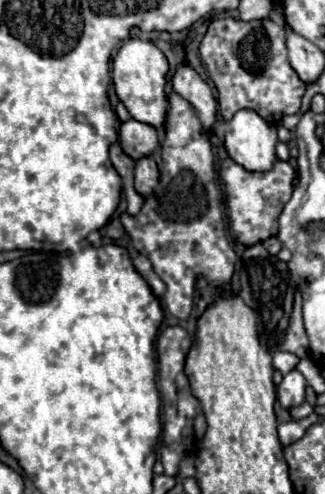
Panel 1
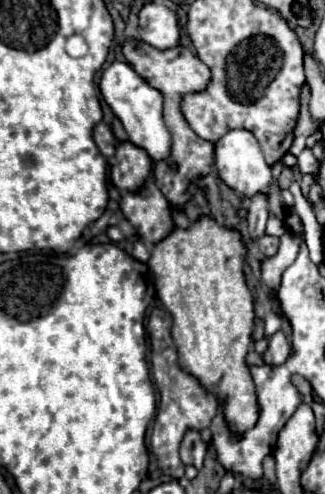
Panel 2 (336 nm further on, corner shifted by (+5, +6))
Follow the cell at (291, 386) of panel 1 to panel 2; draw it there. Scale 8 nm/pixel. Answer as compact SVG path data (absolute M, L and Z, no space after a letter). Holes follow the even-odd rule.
M277 331L277 333L269 339L269 349L267 349L267 353L263 355L263 359L265 359L267 365L279 367L279 365L283 365L283 361L287 361L289 355L291 355L291 345L289 345L287 337L283 335L283 331Z

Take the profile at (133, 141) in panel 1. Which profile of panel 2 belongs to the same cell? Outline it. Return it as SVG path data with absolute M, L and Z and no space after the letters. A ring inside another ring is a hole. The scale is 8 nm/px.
M123 141L115 153L117 169L111 169L111 183L119 191L137 191L151 173L151 157L145 149Z

